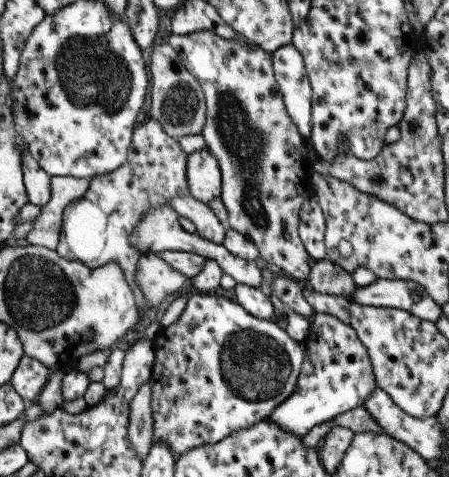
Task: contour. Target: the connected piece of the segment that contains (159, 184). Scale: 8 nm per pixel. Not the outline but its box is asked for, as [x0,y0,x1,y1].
[56,117,189,321]

